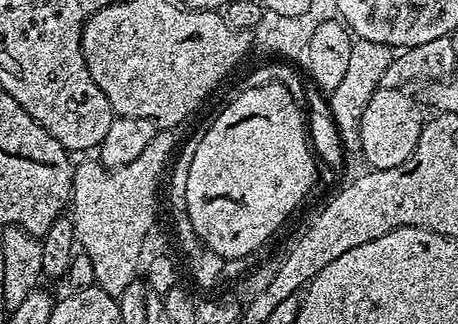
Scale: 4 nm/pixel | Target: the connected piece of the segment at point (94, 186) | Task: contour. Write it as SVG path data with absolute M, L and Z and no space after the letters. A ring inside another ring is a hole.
M157 131L146 151L121 169L106 169L96 159L75 166L70 216L76 223L76 240L81 250L92 255L95 285L111 297L119 299L122 291L137 280L140 252L156 221L156 192L161 192L166 170L178 148L176 135L172 131Z

